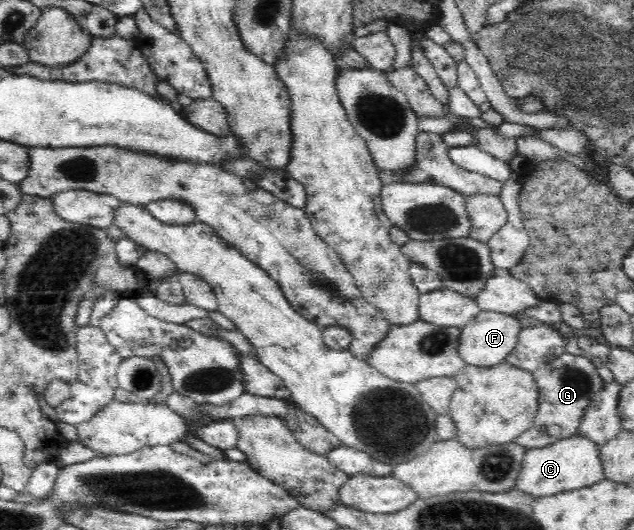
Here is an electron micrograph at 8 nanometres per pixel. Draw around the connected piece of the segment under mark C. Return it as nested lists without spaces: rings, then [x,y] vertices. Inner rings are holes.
[[[573,434],[561,438],[542,448],[530,449],[525,453],[523,469],[515,488],[533,496],[561,493],[565,490],[581,489],[605,479],[605,466],[601,456],[601,444],[585,434]]]

